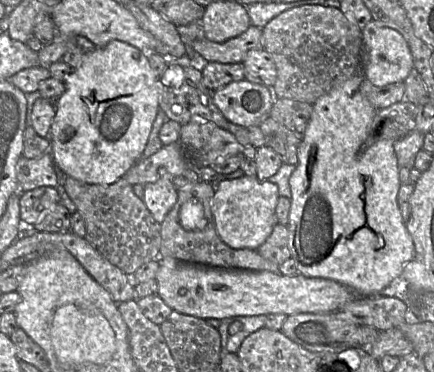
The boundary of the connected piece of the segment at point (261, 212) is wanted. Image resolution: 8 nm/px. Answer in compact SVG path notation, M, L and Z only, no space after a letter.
M244 175L218 183L212 201L212 213L222 241L234 249L258 250L278 224L275 211L279 197L276 184L254 176Z

